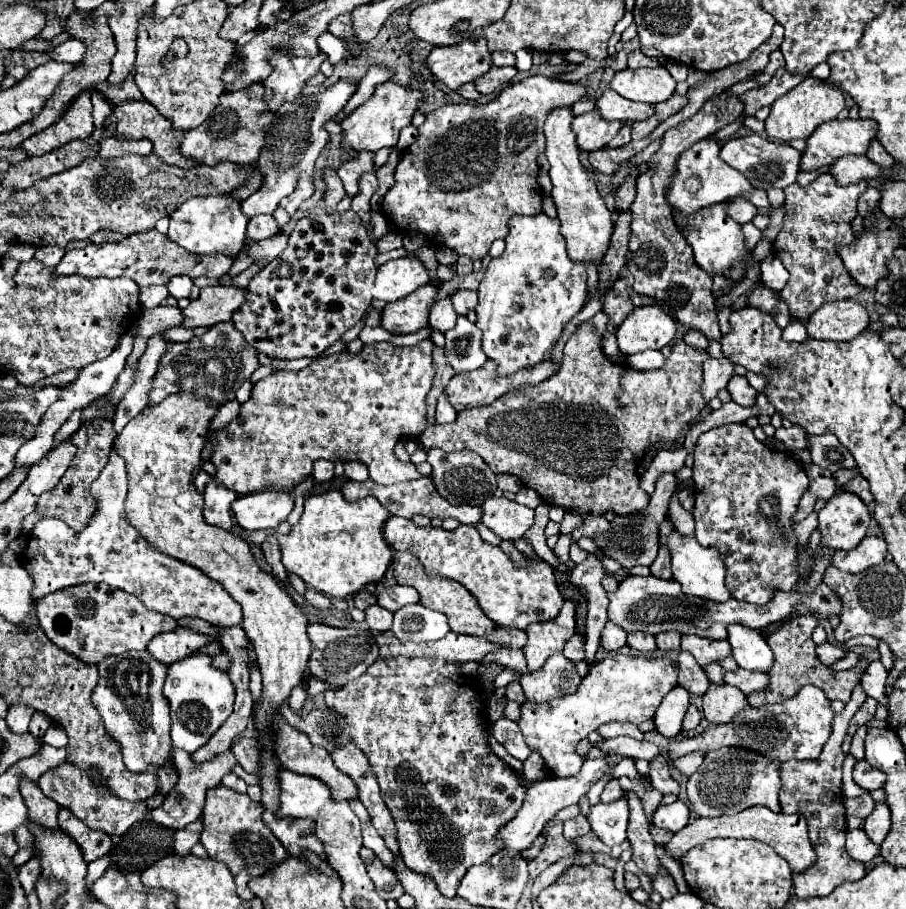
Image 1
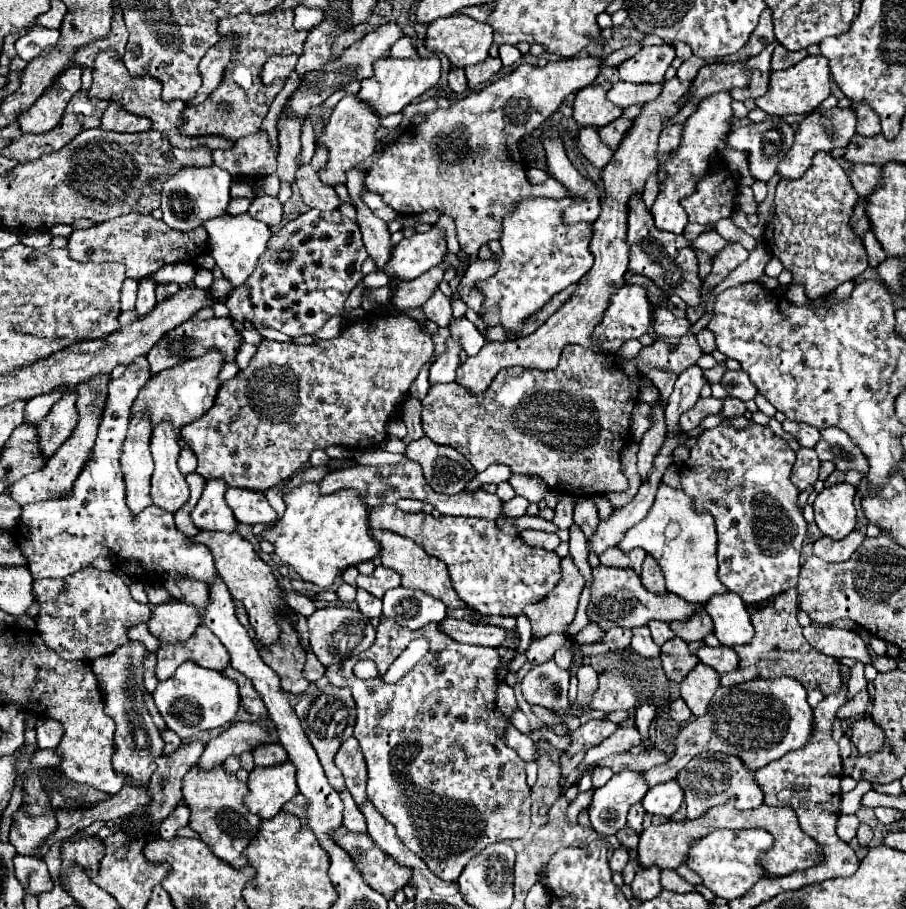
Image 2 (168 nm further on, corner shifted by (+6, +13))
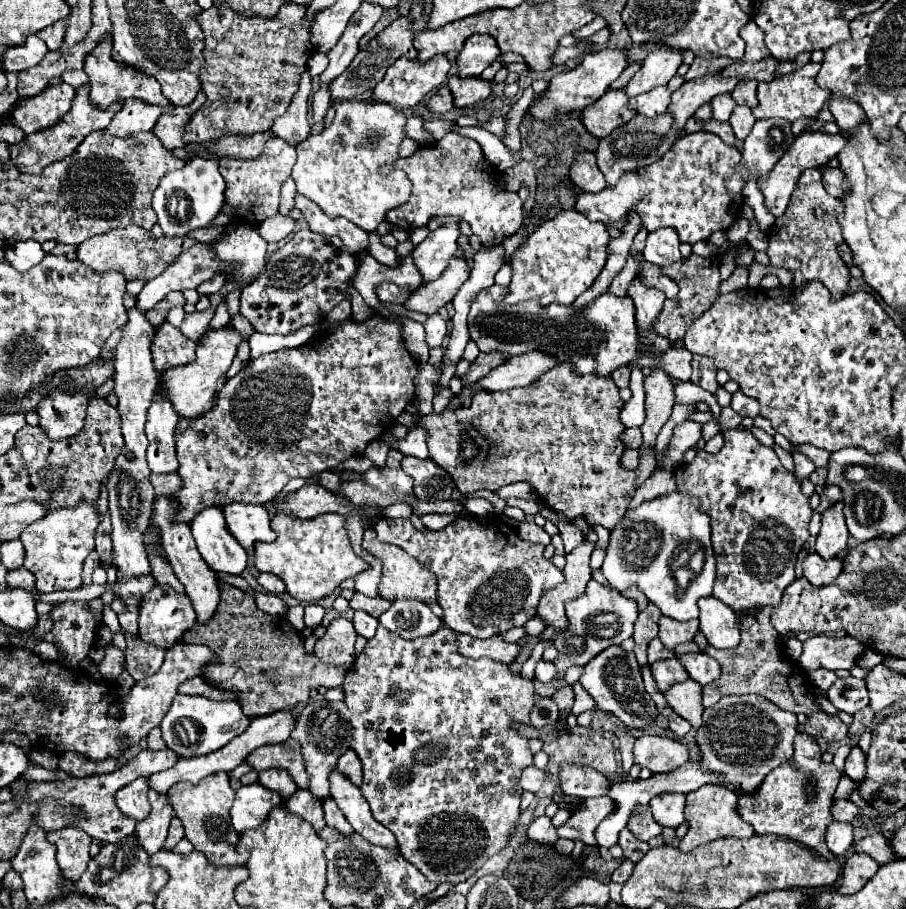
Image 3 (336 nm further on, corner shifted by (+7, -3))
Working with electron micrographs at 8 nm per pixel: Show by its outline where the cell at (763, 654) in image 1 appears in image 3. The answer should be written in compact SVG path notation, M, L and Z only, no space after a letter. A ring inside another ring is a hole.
M715 596L701 598L699 602L701 632L713 648L735 648L739 644L739 624L735 612Z

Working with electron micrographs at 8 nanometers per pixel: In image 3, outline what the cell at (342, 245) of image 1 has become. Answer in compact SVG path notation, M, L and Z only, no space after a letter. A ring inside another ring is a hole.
M299 230L269 258L265 272L241 290L239 312L257 332L289 334L305 324L323 320L333 306L347 298L347 288L355 272L357 260L337 236Z

